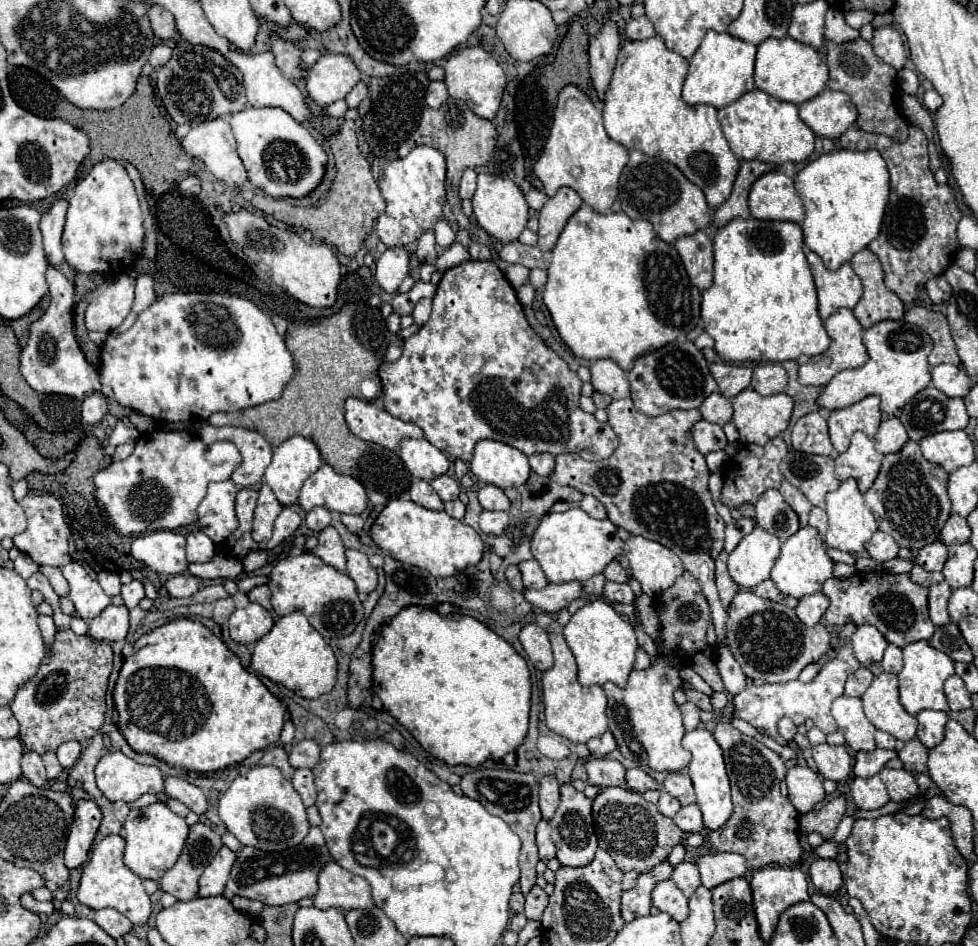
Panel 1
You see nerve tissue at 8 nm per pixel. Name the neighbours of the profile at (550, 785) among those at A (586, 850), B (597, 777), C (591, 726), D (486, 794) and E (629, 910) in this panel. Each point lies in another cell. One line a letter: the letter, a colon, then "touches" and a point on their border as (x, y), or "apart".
A: touches (558, 803)
B: apart
C: apart
D: touches (538, 800)
E: apart

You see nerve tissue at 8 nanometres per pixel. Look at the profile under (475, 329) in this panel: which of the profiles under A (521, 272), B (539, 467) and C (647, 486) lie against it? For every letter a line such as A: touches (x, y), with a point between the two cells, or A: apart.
A: touches (509, 282)
B: touches (542, 452)
C: touches (597, 460)

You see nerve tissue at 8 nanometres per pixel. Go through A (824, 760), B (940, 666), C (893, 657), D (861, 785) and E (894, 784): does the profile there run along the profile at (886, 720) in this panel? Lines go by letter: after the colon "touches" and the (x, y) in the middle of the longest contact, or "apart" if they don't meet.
A: apart
B: touches (899, 699)
C: touches (890, 672)
D: apart
E: apart

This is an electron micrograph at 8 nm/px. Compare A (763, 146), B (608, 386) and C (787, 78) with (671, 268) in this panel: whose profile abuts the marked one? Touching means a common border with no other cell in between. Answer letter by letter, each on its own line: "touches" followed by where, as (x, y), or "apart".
A: apart
B: touches (610, 360)
C: apart

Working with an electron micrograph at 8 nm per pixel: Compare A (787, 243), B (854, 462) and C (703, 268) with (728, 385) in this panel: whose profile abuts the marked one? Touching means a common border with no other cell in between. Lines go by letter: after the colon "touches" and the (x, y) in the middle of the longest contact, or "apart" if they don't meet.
A: touches (734, 363)
B: apart
C: apart

